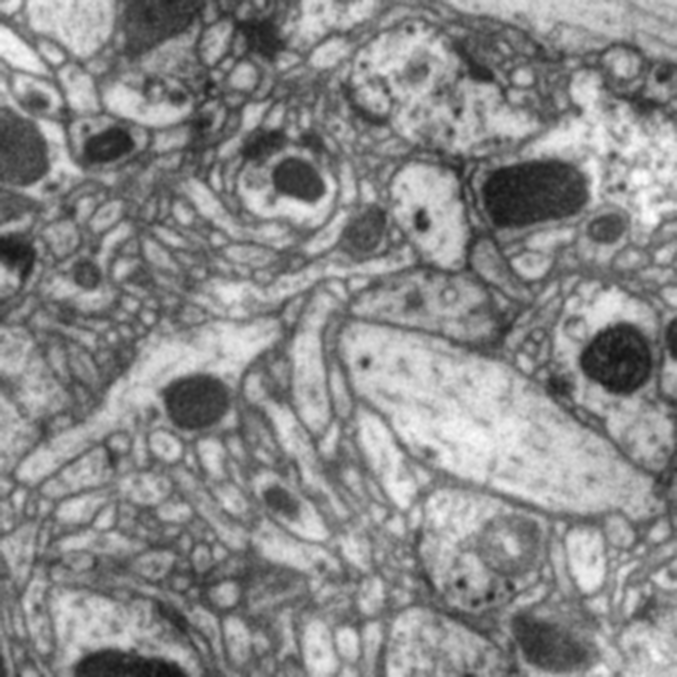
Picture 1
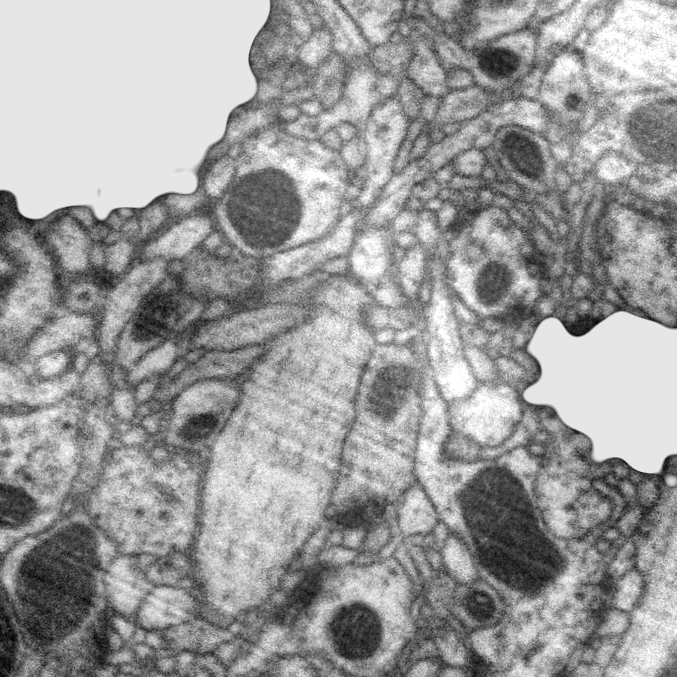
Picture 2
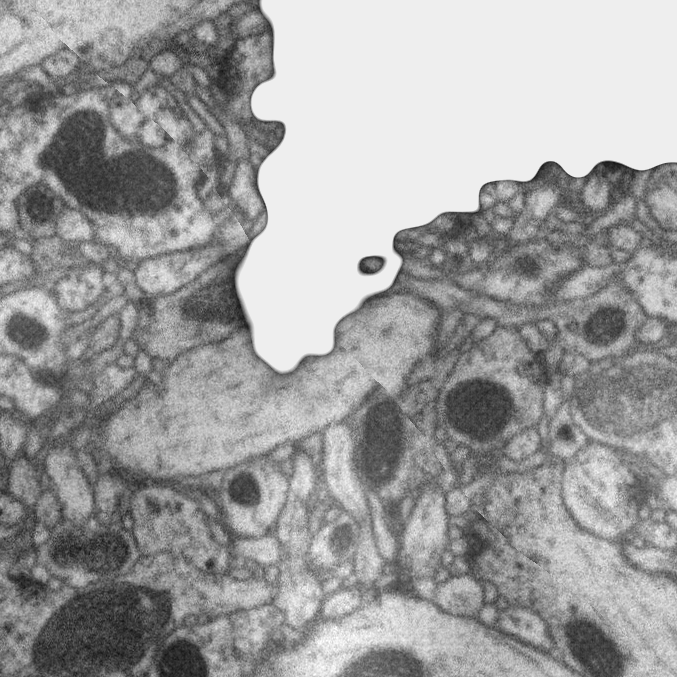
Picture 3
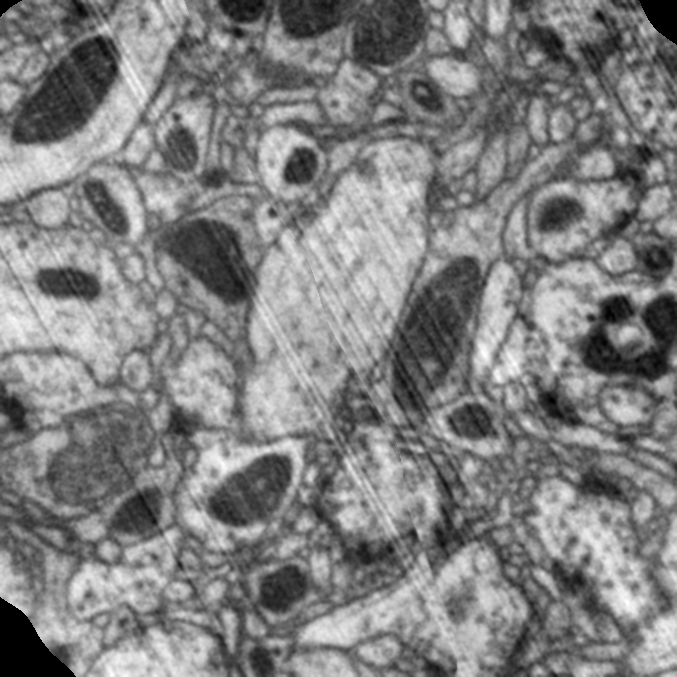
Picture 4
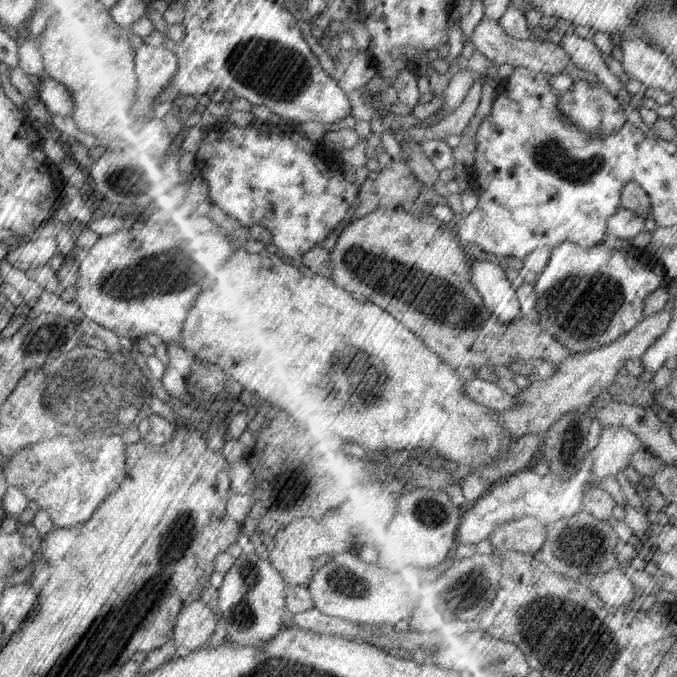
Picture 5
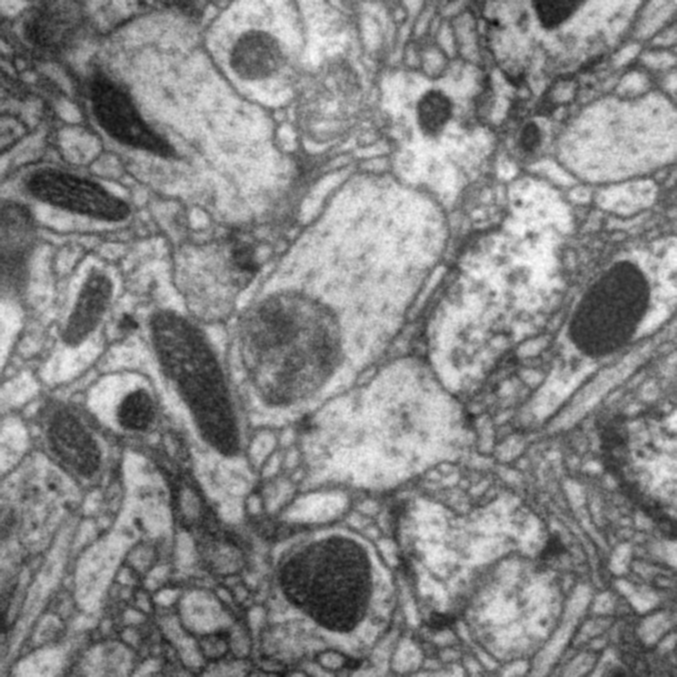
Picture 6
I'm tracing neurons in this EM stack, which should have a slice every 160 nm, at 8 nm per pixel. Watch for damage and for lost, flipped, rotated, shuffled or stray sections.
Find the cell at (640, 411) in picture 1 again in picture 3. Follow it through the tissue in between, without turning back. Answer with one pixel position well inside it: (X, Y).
(29, 324)

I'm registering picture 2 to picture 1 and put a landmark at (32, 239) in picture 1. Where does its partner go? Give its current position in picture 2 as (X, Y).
(410, 24)

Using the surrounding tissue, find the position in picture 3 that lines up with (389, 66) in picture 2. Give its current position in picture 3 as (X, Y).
(612, 272)

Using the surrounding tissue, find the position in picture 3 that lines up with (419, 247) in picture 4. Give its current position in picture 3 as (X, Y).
(202, 362)

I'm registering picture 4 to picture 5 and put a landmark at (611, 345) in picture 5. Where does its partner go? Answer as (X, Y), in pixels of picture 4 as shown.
(544, 165)

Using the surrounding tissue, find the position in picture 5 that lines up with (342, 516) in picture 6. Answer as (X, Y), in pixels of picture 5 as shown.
(511, 303)

